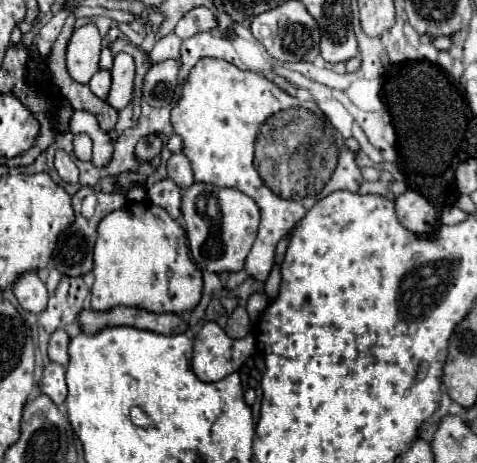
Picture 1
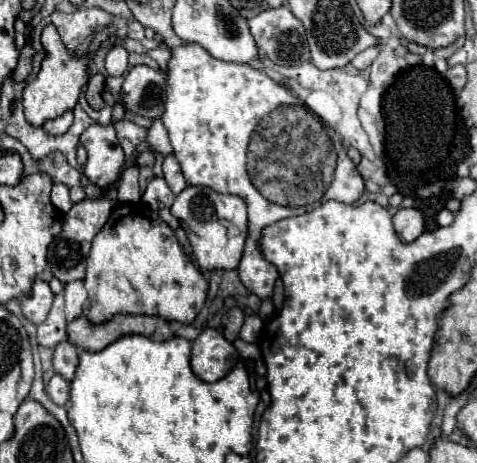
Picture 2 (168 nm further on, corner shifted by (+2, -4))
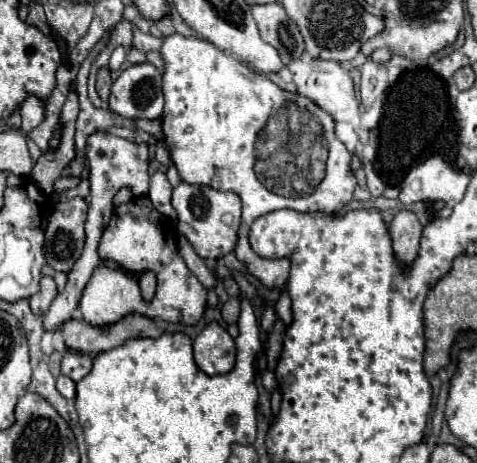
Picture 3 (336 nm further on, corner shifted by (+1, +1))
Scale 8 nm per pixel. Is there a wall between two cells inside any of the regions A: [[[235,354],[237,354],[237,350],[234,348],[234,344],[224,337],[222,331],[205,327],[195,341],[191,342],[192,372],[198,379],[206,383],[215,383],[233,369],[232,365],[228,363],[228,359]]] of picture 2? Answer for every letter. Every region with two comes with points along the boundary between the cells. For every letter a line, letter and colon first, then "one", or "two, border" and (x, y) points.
A: one

